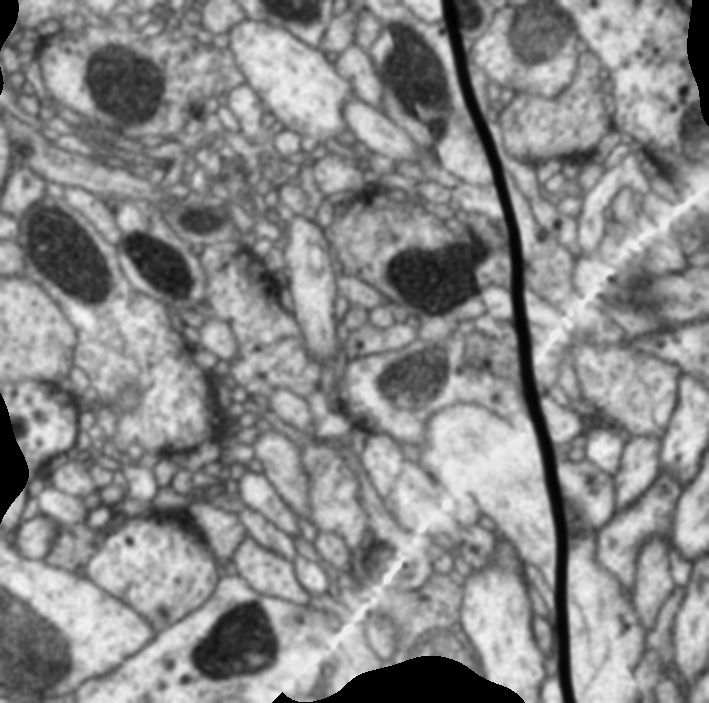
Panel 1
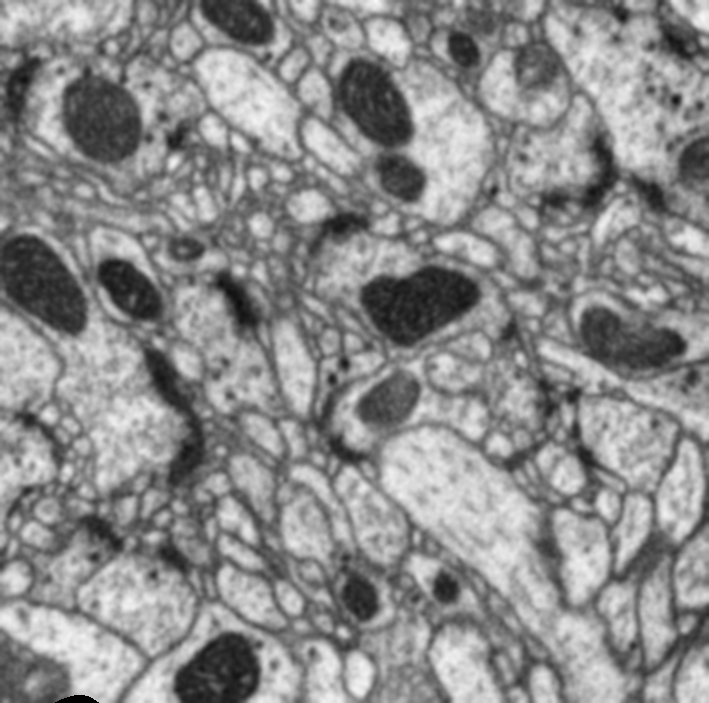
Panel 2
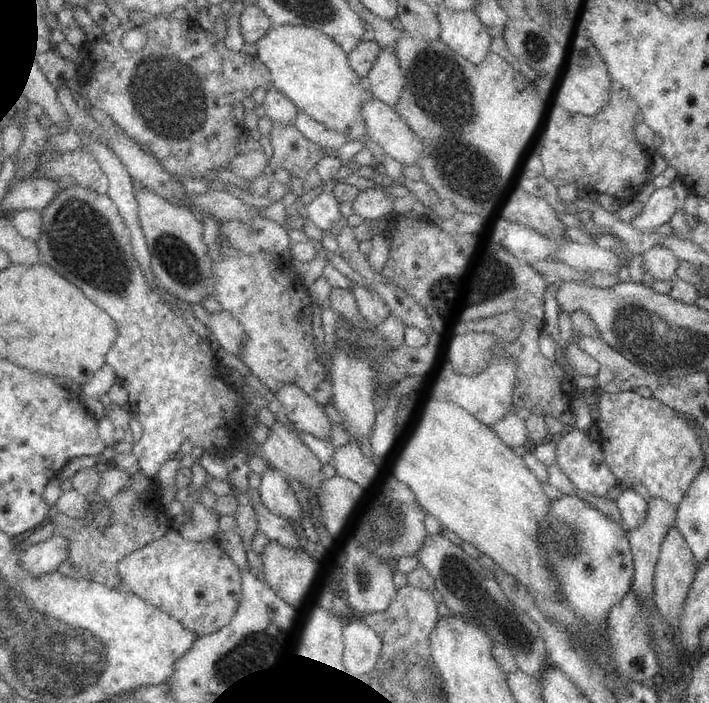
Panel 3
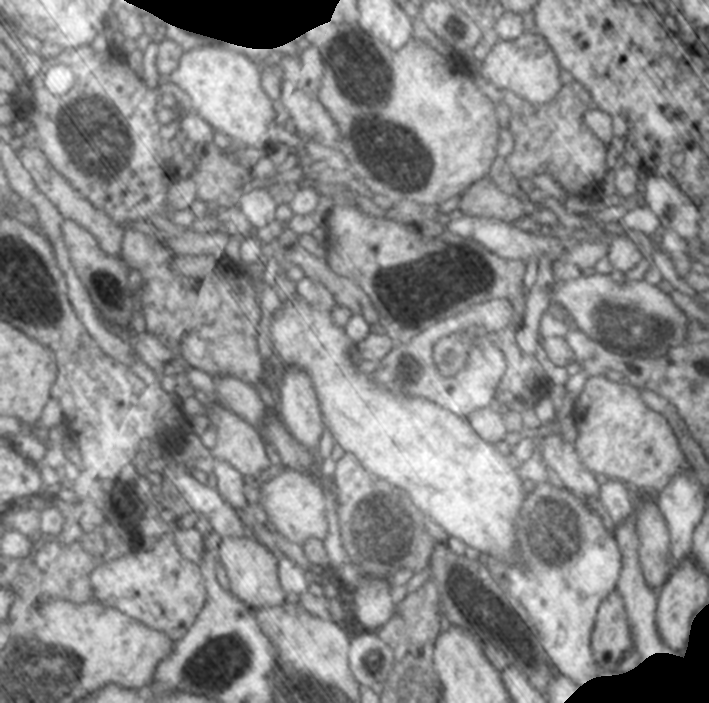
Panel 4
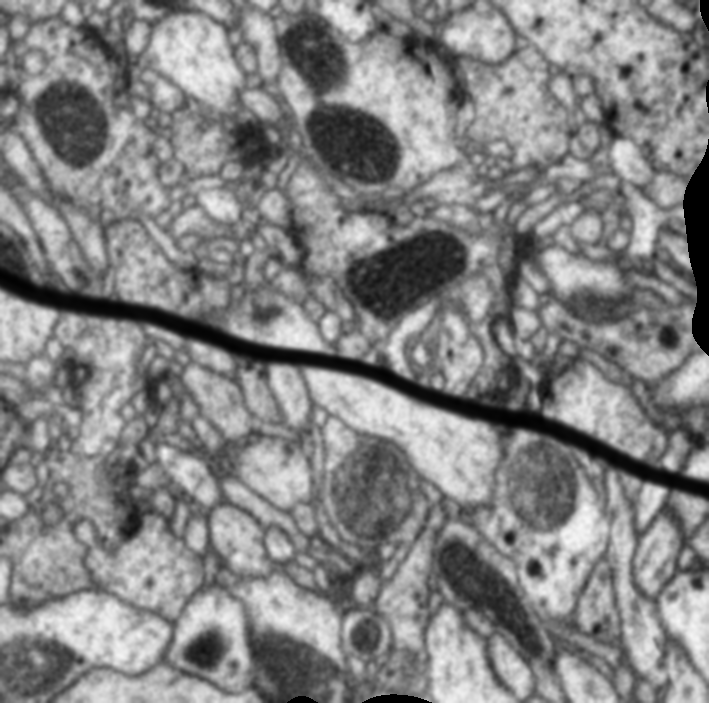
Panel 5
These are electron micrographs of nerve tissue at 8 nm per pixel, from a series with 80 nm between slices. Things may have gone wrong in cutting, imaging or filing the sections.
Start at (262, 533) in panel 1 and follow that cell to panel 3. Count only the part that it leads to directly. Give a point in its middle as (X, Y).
(278, 529)

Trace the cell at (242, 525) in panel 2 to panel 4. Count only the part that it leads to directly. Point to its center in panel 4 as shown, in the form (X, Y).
(231, 482)

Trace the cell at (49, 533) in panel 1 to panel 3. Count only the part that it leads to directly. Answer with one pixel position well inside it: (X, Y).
(41, 559)

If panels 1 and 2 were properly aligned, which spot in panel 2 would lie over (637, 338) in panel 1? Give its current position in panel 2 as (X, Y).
(636, 385)

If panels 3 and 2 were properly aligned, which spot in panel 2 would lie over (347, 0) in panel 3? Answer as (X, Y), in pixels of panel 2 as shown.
(269, 11)

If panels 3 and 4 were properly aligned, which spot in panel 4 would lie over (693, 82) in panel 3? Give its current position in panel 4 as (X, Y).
(647, 66)

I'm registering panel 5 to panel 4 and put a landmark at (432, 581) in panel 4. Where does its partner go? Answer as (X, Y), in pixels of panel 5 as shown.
(424, 548)

